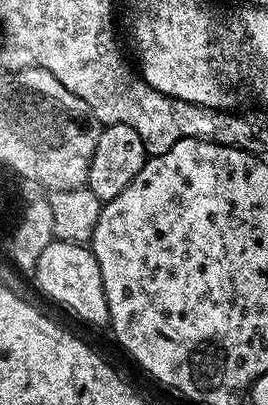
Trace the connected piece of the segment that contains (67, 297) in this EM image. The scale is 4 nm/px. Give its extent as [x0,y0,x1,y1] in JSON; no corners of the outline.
[33,239,110,326]

